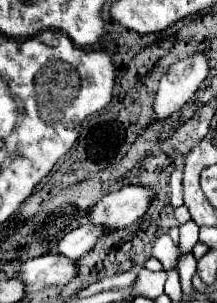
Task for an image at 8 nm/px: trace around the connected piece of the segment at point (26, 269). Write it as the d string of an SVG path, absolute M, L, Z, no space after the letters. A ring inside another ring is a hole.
M45 253L29 259L17 277L27 285L67 285L79 273L77 261L67 259L61 253Z

